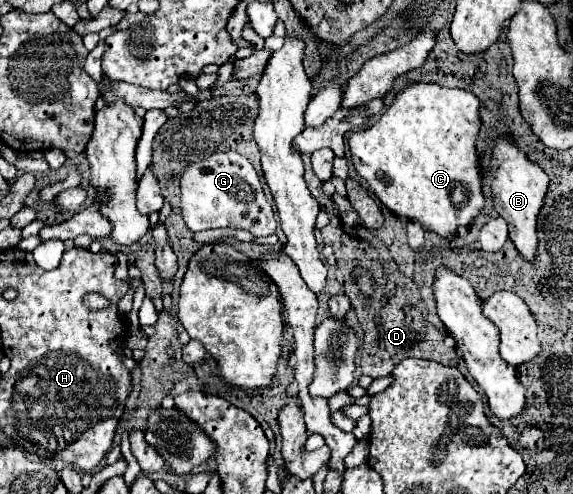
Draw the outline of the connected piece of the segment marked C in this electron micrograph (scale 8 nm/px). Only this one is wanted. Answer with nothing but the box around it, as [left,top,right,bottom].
[349,82,483,236]

